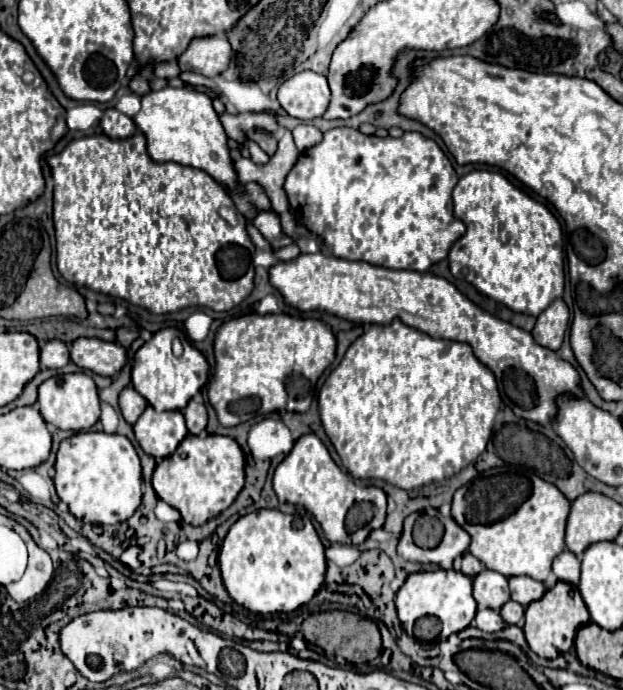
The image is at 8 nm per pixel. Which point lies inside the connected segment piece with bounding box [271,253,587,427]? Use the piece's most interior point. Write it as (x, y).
(354, 290)

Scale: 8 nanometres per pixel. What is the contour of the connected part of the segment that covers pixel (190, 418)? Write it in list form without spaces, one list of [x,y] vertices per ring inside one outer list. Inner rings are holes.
[[[197,395],[193,397],[187,407],[183,409],[183,415],[185,415],[185,421],[187,421],[187,429],[189,433],[193,435],[199,435],[205,425],[207,425],[207,409],[205,409],[205,403],[203,403],[203,397]]]

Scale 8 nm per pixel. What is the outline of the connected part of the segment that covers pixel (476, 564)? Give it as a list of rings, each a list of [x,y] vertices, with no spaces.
[[[465,551],[465,553],[463,553],[463,561],[461,561],[461,571],[463,571],[467,577],[475,577],[481,569],[483,569],[483,563],[481,563],[477,557],[473,557],[469,551]]]

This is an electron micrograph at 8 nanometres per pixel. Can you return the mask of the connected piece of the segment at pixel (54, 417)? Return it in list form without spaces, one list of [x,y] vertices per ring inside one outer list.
[[[65,373],[49,377],[39,387],[37,399],[39,411],[49,425],[55,425],[65,431],[87,431],[99,419],[99,395],[93,379],[85,373]]]

